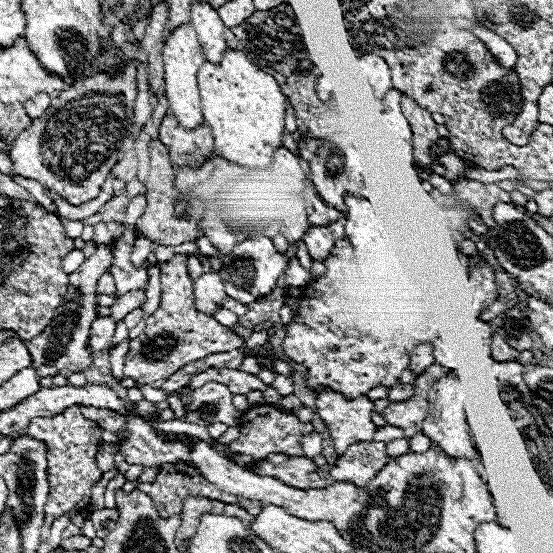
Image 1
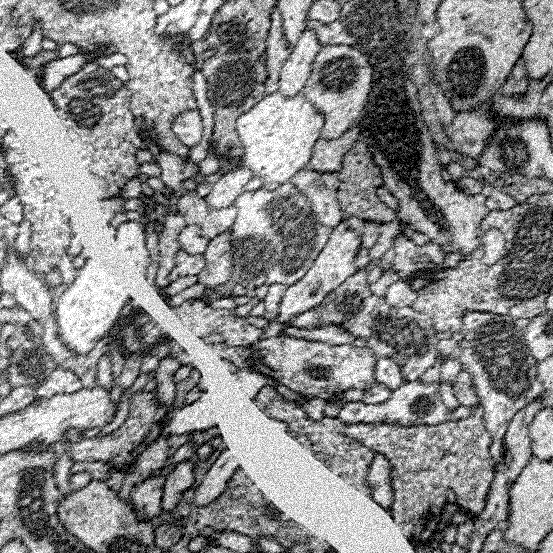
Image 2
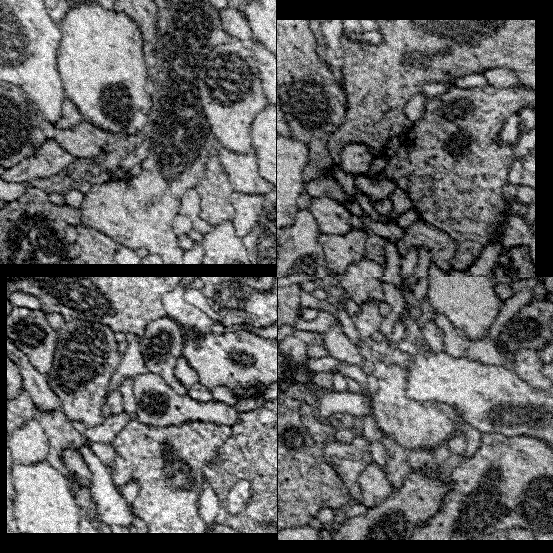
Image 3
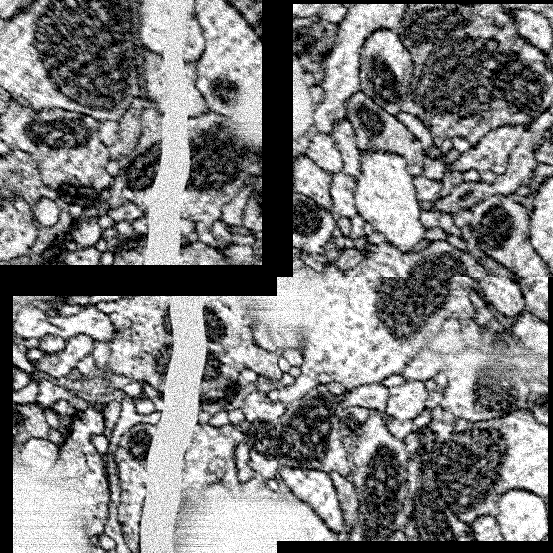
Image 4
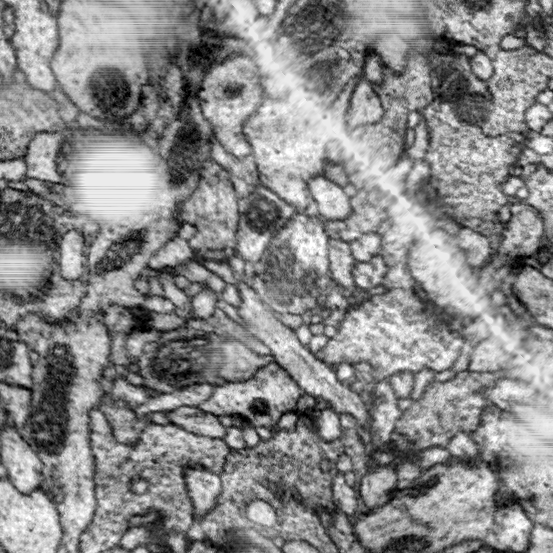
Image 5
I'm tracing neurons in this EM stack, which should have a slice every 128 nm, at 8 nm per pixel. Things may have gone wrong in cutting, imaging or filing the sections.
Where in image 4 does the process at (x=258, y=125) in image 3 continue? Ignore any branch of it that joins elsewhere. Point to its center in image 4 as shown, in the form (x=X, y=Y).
(x=233, y=80)

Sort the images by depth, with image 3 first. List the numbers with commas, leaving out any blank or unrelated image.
3, 2, 5, 1, 4

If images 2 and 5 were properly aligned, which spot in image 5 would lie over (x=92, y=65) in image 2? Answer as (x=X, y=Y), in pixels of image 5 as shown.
(x=460, y=64)

